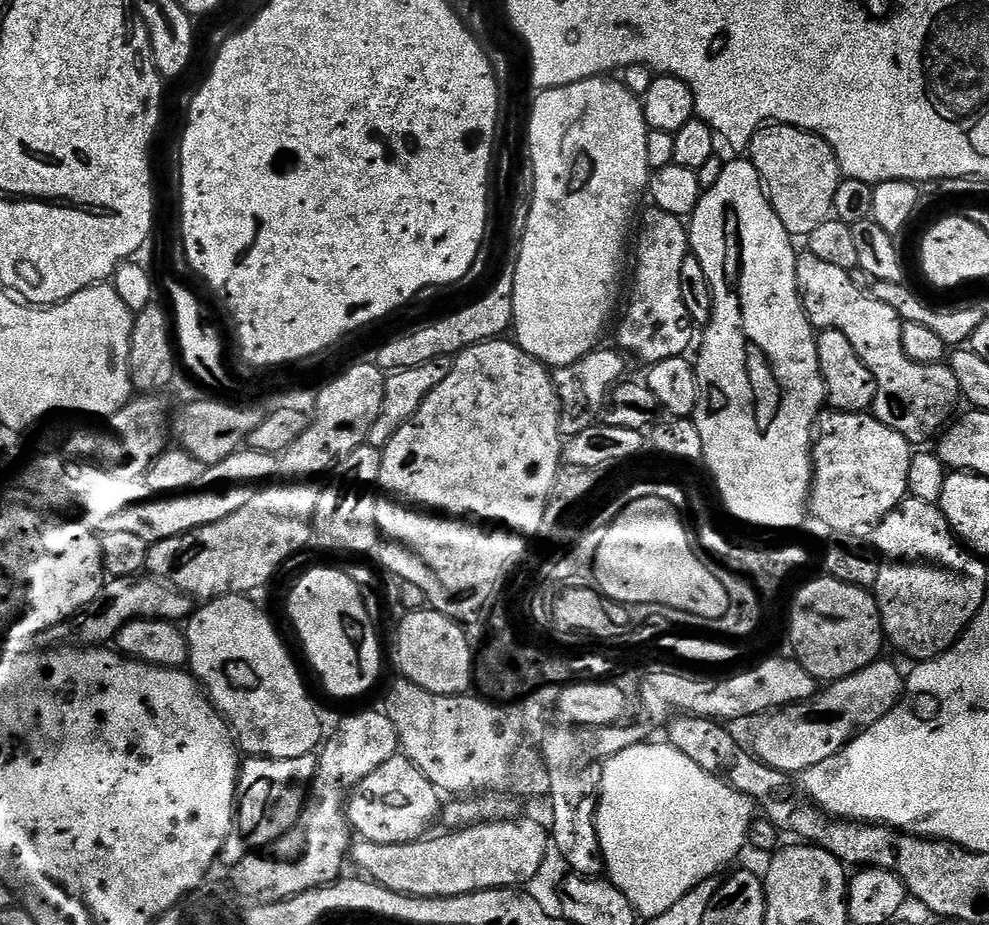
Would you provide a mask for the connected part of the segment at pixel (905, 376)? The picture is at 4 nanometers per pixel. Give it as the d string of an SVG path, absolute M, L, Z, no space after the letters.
M859 283L854 288L799 288L800 300L813 327L818 330L837 328L850 339L851 345L876 377L874 415L886 426L898 430L907 440L919 442L937 435L953 419L956 399L961 399L960 383L947 363L916 364L902 346L902 317L886 302L874 299Z

